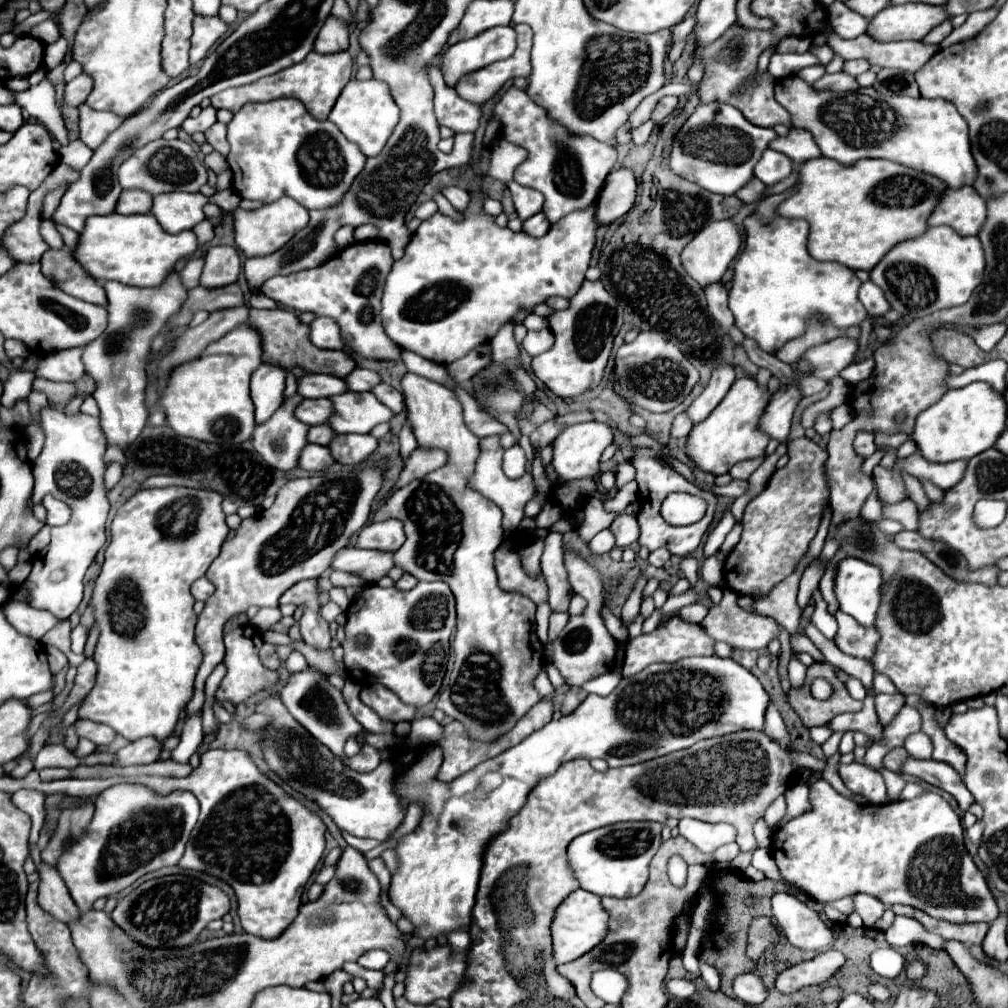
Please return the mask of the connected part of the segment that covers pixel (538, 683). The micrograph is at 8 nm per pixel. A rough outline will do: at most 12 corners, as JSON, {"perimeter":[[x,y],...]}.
{"perimeter":[[545,664],[541,666],[533,688],[539,696],[553,694]]}

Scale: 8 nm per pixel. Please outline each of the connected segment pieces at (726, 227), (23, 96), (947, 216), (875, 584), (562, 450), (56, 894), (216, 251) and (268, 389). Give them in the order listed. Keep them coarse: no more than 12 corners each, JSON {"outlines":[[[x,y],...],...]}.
{"outlines":[[[731,220],[703,226],[681,252],[701,286],[721,282],[741,246]],[[47,78],[15,102],[61,146],[69,144],[55,88]],[[971,186],[943,190],[929,226],[973,236],[985,202]],[[843,558],[833,592],[839,610],[873,626],[881,574],[857,558]],[[583,422],[555,438],[563,480],[599,472],[613,442],[611,426]],[[39,864],[39,906],[61,922],[79,916],[63,878]],[[213,246],[205,256],[201,286],[237,280],[241,260],[231,246]],[[261,364],[251,376],[255,424],[283,404],[285,370]]]}

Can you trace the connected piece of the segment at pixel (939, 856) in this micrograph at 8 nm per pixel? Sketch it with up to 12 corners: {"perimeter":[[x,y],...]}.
{"perimeter":[[827,780],[773,832],[787,882],[951,924],[999,916],[939,794]]}

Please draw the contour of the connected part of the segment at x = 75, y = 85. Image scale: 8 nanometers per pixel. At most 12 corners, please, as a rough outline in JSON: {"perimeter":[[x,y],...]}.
{"perimeter":[[79,74],[65,86],[63,104],[81,106],[91,92],[91,78]]}

